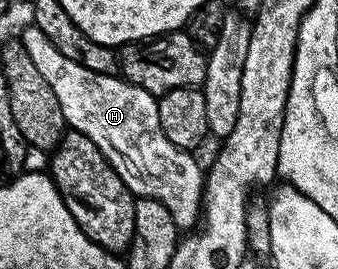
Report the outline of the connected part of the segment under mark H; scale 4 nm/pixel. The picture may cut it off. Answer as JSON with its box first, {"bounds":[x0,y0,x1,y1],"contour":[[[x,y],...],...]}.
{"bounds":[19,26,203,229],"contour":[[[26,26],[19,33],[19,39],[27,54],[31,54],[31,62],[35,62],[39,74],[43,74],[51,90],[55,90],[55,98],[59,98],[59,106],[63,106],[66,125],[72,131],[82,132],[95,142],[95,146],[99,146],[134,197],[146,196],[163,202],[163,206],[171,210],[171,218],[178,229],[196,229],[203,216],[203,168],[197,165],[192,151],[177,148],[171,138],[163,134],[159,126],[158,97],[130,84],[120,75],[95,74],[87,70],[87,66],[79,66],[79,62],[63,58],[63,54],[47,42],[47,34],[43,34],[43,30]]]}

